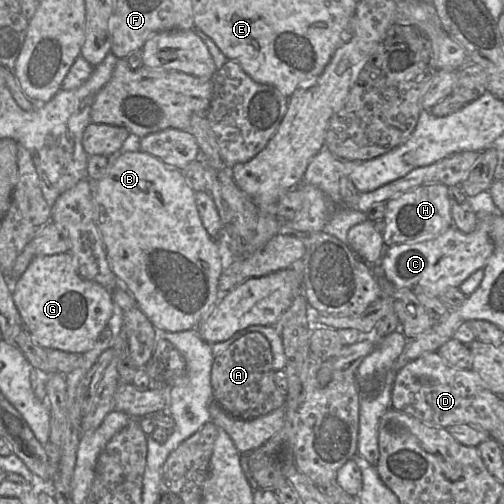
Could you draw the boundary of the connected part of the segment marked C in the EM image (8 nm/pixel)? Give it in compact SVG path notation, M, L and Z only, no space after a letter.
M482 217L471 233L463 233L451 226L433 239L386 247L379 266L396 287L411 289L415 295L423 291L430 297L439 297L447 288L459 287L471 274L483 269L494 250L489 235L490 219Z

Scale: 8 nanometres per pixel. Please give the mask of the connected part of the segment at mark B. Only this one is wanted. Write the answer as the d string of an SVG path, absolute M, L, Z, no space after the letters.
M140 148L123 150L112 158L112 164L103 177L99 179L88 179L88 183L93 204L94 220L101 234L110 268L117 278L120 278L126 283L139 309L151 321L155 329L180 332L197 328L203 319L211 314L212 308L221 296L218 282L224 268L218 245L207 233L199 216L195 202L196 192L188 184L182 170L165 164L159 158L140 150Z

